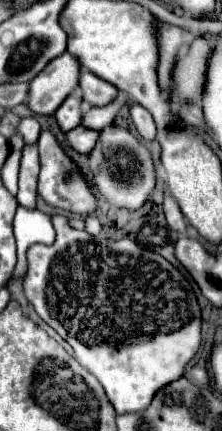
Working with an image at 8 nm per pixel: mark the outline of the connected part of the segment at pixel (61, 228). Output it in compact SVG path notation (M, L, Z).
M52 215L52 221L56 243L50 247L32 245L28 249L24 295L42 321L72 345L76 361L102 383L116 413L140 413L160 387L184 375L186 365L200 349L202 315L196 291L180 269L132 239L96 239L86 231L70 227L66 215Z

